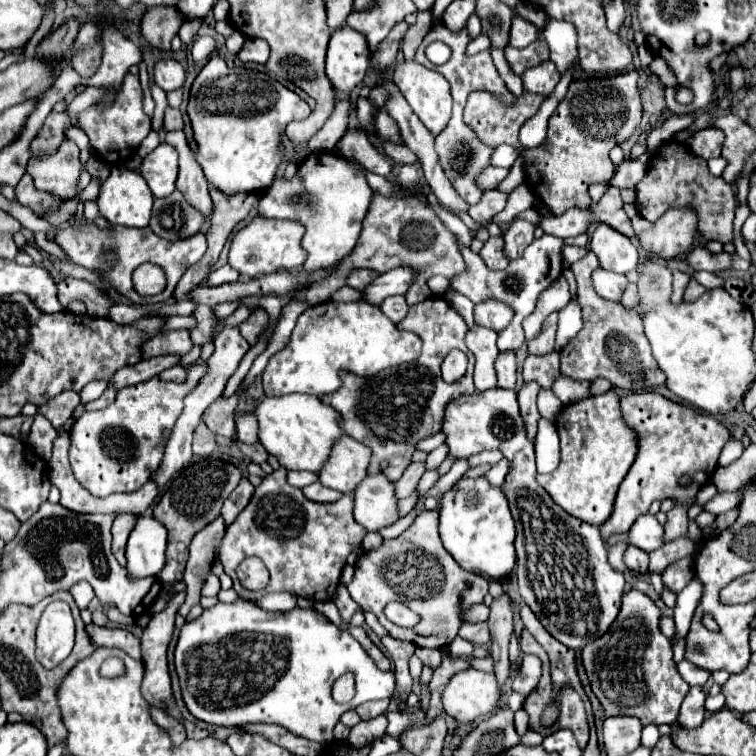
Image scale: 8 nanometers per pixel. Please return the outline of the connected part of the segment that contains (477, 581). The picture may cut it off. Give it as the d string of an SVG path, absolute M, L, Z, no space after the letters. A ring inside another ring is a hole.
M438 508L436 510L422 510L412 526L404 530L394 540L384 540L380 548L364 552L356 566L354 566L354 578L348 584L348 592L352 598L362 606L364 612L374 612L380 620L380 624L388 630L392 638L412 642L416 646L426 648L444 648L448 646L462 626L462 612L466 612L470 606L480 604L484 596L488 594L488 580L480 578L478 574L472 574L460 566L456 566L456 560L444 550L440 536L438 536ZM388 602L400 602L406 604L410 610L422 616L422 622L416 628L400 628L394 622L390 622L382 610ZM438 610L444 610L444 618L456 618L456 620L444 620L434 622L434 614Z

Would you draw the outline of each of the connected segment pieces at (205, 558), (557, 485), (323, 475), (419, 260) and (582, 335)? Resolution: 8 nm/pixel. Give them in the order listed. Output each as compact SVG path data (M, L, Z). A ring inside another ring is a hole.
M224 518L212 520L208 526L204 526L190 544L190 558L184 572L184 584L186 584L186 600L180 606L180 614L186 616L194 604L200 602L200 588L206 580L206 576L215 573L220 576L224 568L218 560L218 546L224 538L226 524Z
M614 388L600 396L586 398L576 404L568 404L562 408L556 428L560 434L560 448L562 458L560 466L550 474L538 474L538 484L560 504L568 514L600 526L612 514L614 498L618 492L620 482L628 474L632 462L636 460L636 434L628 424L624 424L622 410L620 410L620 396ZM620 426L622 426L622 440L620 440Z
M344 436L342 442L336 444L336 450L332 450L328 466L320 470L320 482L326 488L338 490L342 494L354 492L356 486L368 476L370 456L372 450L368 446L356 442L350 436Z
M376 194L368 210L368 216L364 220L362 236L356 248L352 250L352 254L348 254L348 258L342 260L340 268L334 274L330 274L324 282L320 282L318 286L308 286L300 290L298 294L294 294L292 298L320 304L320 302L326 302L334 290L346 284L346 274L350 274L352 268L390 272L402 266L414 270L414 284L406 292L406 300L411 306L431 297L431 290L426 286L426 280L430 276L442 274L446 278L452 278L452 274L458 274L460 270L464 270L464 260L460 258L460 250L458 250L454 234L436 218L434 210L430 210L422 200L416 200L412 196L386 198L382 194Z
M588 252L582 260L572 264L572 272L578 280L578 300L584 314L584 328L560 352L560 374L572 380L608 378L614 388L626 388L630 392L640 392L656 384L664 384L666 376L658 368L650 344L644 338L642 314L608 302L596 294L592 286L592 272L598 268L600 262L594 252Z

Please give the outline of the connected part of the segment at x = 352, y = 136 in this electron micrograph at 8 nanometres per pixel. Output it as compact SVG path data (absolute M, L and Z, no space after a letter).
M359 128L348 130L338 140L336 146L344 158L352 158L360 162L368 172L380 174L384 178L392 176L392 160L380 154L380 150L374 146L374 142L364 130Z

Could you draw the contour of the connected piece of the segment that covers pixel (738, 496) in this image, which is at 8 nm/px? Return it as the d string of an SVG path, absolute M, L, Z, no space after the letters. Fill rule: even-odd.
M718 492L704 508L712 514L720 514L720 512L728 512L732 508L736 508L742 502L742 492Z

